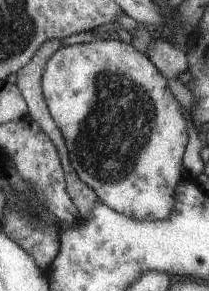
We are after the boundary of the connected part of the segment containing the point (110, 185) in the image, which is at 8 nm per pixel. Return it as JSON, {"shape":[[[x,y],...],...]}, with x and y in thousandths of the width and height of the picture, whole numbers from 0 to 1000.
{"shape":[[[478,120],[426,144],[426,151],[354,151],[340,158],[297,155],[273,165],[215,213],[206,227],[206,254],[196,254],[196,309],[215,357],[254,419],[273,426],[273,440],[292,450],[316,512],[330,564],[359,584],[359,598],[378,601],[378,619],[407,625],[445,660],[455,660],[459,687],[531,715],[531,722],[593,735],[608,749],[656,756],[789,756],[823,732],[842,701],[842,646],[861,632],[876,608],[890,605],[871,570],[871,536],[885,522],[885,495],[895,495],[895,419],[876,412],[876,392],[856,378],[856,357],[837,351],[837,337],[818,330],[818,316],[789,302],[789,275],[780,261],[751,247],[751,234],[703,206],[703,189],[675,186],[651,162],[598,151],[574,134],[526,137],[488,131]]]}

